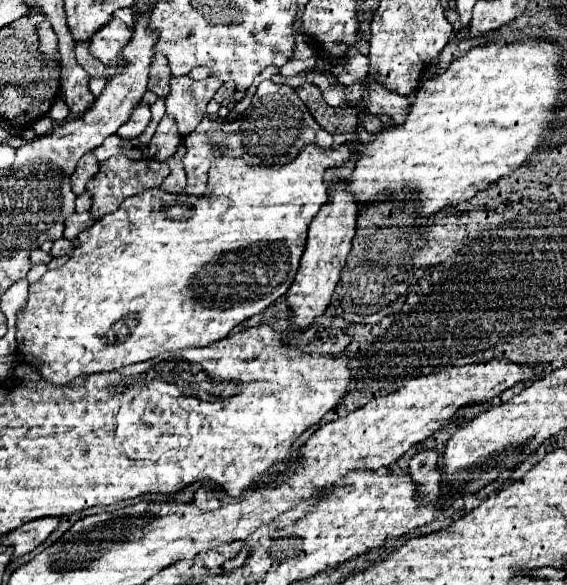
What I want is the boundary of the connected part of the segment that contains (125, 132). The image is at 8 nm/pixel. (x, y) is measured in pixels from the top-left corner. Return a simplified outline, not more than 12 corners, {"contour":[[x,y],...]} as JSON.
{"contour":[[137,105],[117,135],[135,139],[151,119],[147,105]]}

